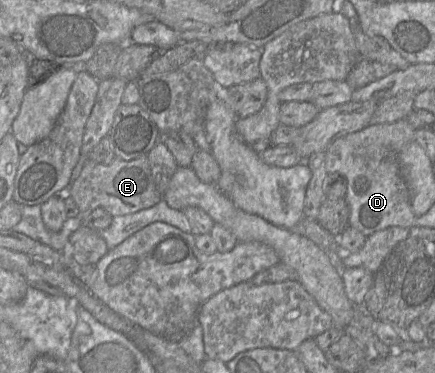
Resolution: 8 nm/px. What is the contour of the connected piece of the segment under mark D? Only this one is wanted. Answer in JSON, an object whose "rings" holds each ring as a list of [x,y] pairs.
{"rings":[[[406,119],[394,123],[369,125],[366,128],[347,134],[335,140],[325,151],[325,168],[328,174],[337,173],[347,180],[345,200],[349,204],[349,226],[365,236],[387,227],[398,226],[410,229],[415,219],[411,207],[410,192],[401,175],[398,156],[403,148],[415,140],[415,129]]]}

